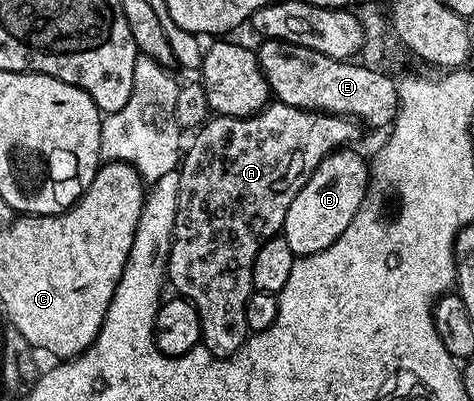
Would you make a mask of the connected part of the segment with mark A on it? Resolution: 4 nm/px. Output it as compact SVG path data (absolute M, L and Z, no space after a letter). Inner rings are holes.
M277 101L267 103L262 110L248 117L219 115L207 118L197 128L196 142L181 156L177 169L180 193L174 236L170 239L170 255L166 259L166 273L169 286L171 283L178 290L175 292L187 299L196 313L200 313L201 346L218 359L227 359L247 346L251 332L244 309L248 305L248 297L255 291L252 265L256 261L258 248L281 232L288 207L322 159L338 148L353 144L353 139L358 135L357 129L355 120L347 116L305 111Z

